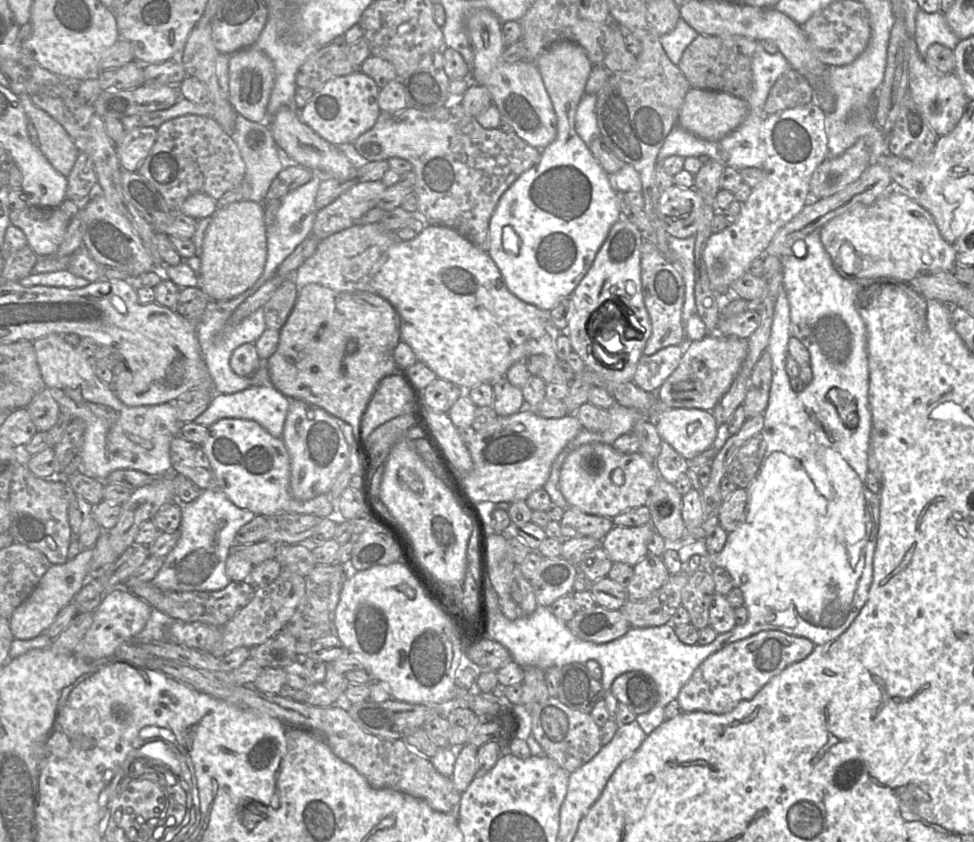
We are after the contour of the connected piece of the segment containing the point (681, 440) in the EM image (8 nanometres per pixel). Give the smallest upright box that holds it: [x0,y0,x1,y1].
[653,407,718,460]

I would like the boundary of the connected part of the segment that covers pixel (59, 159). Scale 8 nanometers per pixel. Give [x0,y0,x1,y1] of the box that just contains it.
[19,93,79,178]

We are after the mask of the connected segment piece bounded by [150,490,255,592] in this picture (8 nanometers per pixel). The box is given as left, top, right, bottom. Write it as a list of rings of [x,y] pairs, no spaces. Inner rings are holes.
[[[203,490],[196,500],[182,504],[180,538],[150,582],[162,590],[177,592],[224,589],[231,582],[225,572],[225,564],[235,536],[254,517],[255,514],[234,505],[221,491]]]

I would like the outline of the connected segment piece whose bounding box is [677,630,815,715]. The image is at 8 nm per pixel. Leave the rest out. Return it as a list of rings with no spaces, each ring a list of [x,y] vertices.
[[[764,630],[736,641],[704,660],[681,688],[677,701],[682,712],[726,714],[740,703],[752,700],[772,679],[809,657],[814,644],[805,637],[779,630]]]

